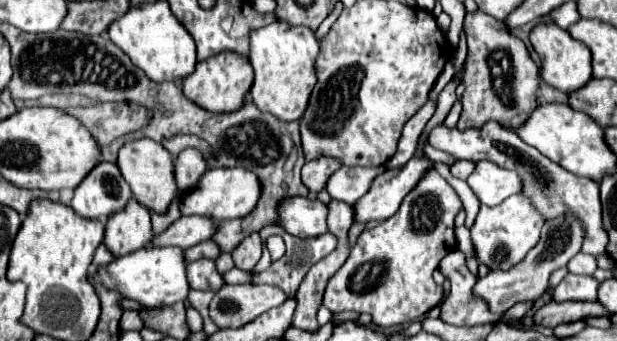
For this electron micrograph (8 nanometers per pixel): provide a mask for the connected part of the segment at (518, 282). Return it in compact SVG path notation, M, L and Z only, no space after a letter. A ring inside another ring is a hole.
M556 217L544 225L540 243L526 255L526 259L520 265L508 271L502 269L490 271L486 277L478 279L474 293L486 299L492 313L504 313L518 301L534 301L544 293L550 275L556 269L564 267L580 251L582 241L584 241L584 225L580 225L578 217Z

